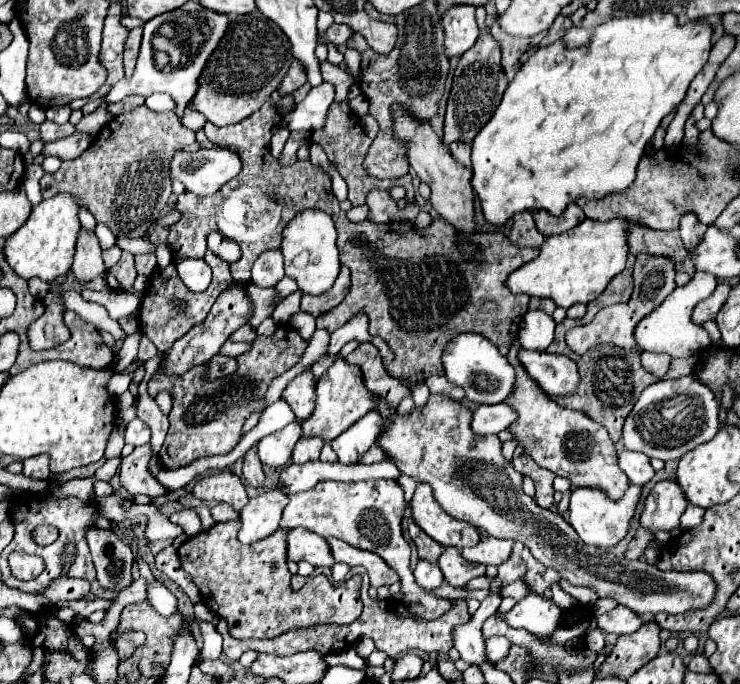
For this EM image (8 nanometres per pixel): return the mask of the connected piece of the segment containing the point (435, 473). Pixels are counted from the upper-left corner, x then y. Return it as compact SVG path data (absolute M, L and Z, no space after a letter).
M430 395L428 403L422 409L414 409L410 417L400 417L394 409L390 409L382 399L378 399L378 409L380 415L392 417L394 423L388 431L382 433L378 445L386 451L386 455L398 465L398 469L404 475L414 477L416 481L426 481L432 483L434 489L434 499L448 511L448 515L468 521L470 525L478 527L480 531L486 531L488 535L494 535L498 539L512 539L512 541L522 541L532 555L546 567L556 569L562 579L566 579L572 585L588 587L592 589L600 599L610 597L616 599L618 603L630 607L638 615L656 615L656 613L684 613L690 609L704 609L708 603L712 603L716 595L716 583L712 575L706 571L660 571L656 565L646 563L644 559L628 561L626 557L616 557L608 553L606 549L596 549L592 545L586 545L580 541L576 535L574 527L566 523L566 519L550 509L542 509L532 497L524 495L522 491L522 475L506 461L500 453L500 439L496 435L474 435L470 429L470 417L472 411L464 405L460 405L454 399L448 399L444 395Z

